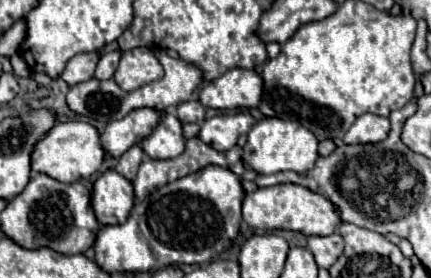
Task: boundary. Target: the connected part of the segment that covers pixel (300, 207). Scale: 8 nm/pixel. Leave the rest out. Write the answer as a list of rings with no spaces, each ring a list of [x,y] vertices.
[[[286,183],[256,189],[244,197],[244,221],[256,229],[290,229],[304,235],[332,235],[340,221],[336,207],[322,195],[312,193],[306,187]]]

